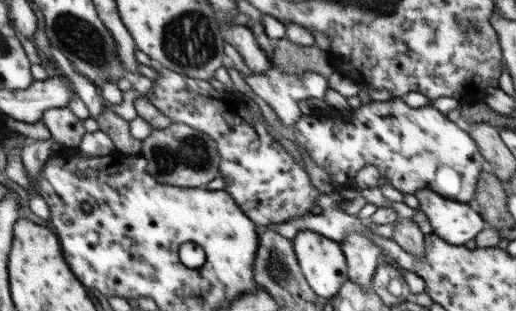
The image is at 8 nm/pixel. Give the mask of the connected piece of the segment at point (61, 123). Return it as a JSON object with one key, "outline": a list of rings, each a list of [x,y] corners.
{"outline":[[[68,107],[46,110],[40,121],[51,132],[52,139],[73,149],[87,133],[83,120],[77,118]]]}

